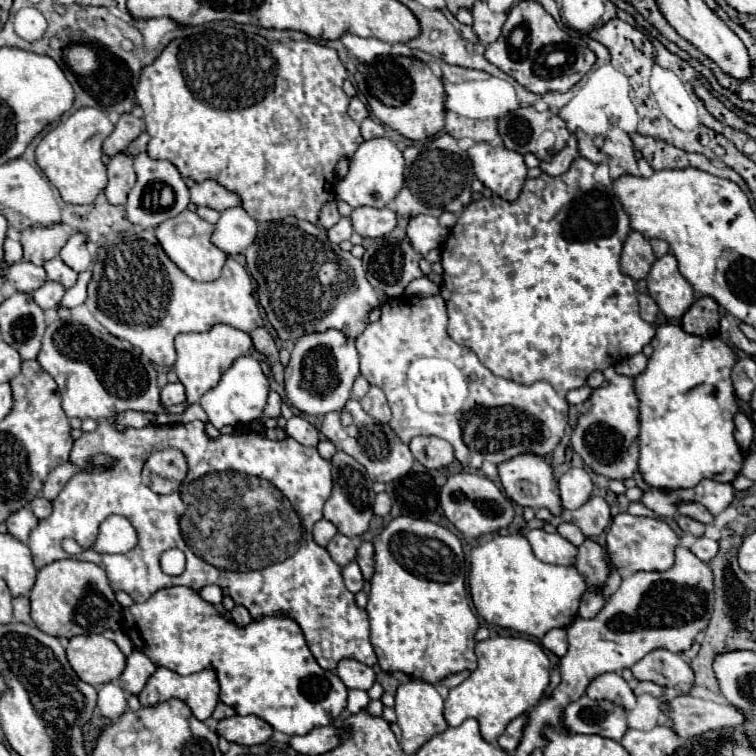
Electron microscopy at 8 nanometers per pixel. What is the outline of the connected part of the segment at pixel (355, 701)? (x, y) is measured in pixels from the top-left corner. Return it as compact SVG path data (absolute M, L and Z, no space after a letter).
M349 691L349 703L347 703L347 711L351 715L359 713L361 709L365 709L369 703L369 695L367 691Z

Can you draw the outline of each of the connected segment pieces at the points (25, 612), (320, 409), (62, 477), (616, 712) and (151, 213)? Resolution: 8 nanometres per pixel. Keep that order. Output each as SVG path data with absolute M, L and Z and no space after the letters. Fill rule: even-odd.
M15 597L13 599L13 609L15 609L15 621L33 625L31 615L29 615L29 597Z
M339 329L309 333L295 341L291 361L285 367L285 389L293 407L307 415L325 415L341 411L351 397L351 387L359 377L359 353L355 339Z
M65 463L65 465L59 465L57 469L53 469L51 473L49 473L49 477L47 477L47 481L45 481L45 485L43 485L43 491L41 491L41 495L45 497L45 499L55 499L57 495L59 495L59 491L65 487L65 483L75 475L79 471L79 467L77 465L73 465L73 463Z
M587 695L565 707L563 725L569 733L595 733L613 741L621 741L623 733L629 729L625 707L607 699L597 701Z
M139 153L139 155L135 157L135 173L137 173L137 183L135 183L135 187L131 189L129 199L127 199L127 203L125 203L125 207L127 207L127 217L129 217L131 223L141 225L143 229L147 229L147 227L151 227L151 225L157 227L161 221L165 221L165 219L169 219L169 217L175 217L175 215L179 215L181 211L187 209L187 205L189 205L189 189L187 189L185 181L181 179L181 175L179 175L179 171L175 169L173 163L169 163L169 161L155 161L155 159L151 159L147 153ZM165 185L173 189L173 203L163 209L163 207L161 207L161 199L159 199L159 191L161 191L161 187L165 187Z

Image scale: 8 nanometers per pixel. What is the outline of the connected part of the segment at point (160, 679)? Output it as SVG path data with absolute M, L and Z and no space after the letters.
M157 667L157 671L149 677L145 689L139 693L139 701L141 701L141 705L157 705L157 703L167 701L171 697L177 697L177 699L185 701L199 721L209 719L215 705L217 705L217 701L219 701L217 671L207 667L207 669L203 669L199 673L193 673L193 675L179 675L179 673L175 673L175 671L167 669L167 667Z

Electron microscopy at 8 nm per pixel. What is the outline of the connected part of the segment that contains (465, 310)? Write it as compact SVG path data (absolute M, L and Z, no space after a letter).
M579 155L571 163L571 169L563 175L551 177L547 173L541 173L535 179L527 179L515 201L505 201L499 195L491 195L491 197L473 201L459 215L455 227L449 231L451 241L447 237L447 243L445 243L443 253L441 253L441 263L445 269L445 283L451 291L451 297L447 301L447 313L449 313L449 329L447 331L449 331L453 341L473 349L475 355L479 357L479 361L499 377L505 377L505 379L511 379L511 381L523 383L523 385L533 385L535 381L547 381L547 383L551 383L551 387L557 393L565 395L571 389L583 387L589 373L603 371L609 365L619 363L619 359L641 353L641 349L655 335L655 327L639 317L635 281L631 277L627 277L625 273L621 273L621 269L619 269L619 255L621 255L625 239L631 233L629 215L623 209L617 195L613 193L613 187L595 181L595 177L593 177L595 167L597 167L595 163L591 163L589 159Z

